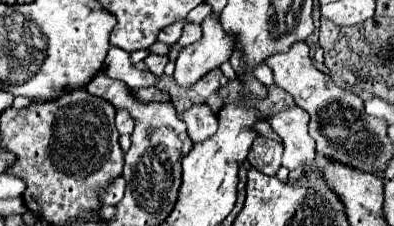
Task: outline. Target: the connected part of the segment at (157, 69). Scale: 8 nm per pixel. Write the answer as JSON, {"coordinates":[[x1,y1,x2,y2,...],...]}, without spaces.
{"coordinates":[[151,53,149,57,143,59,143,63,147,65,147,69,149,69,151,73,155,73,155,75,163,75,163,69,165,69,167,61,169,61,169,57,165,57,165,55,155,55,155,53]]}

